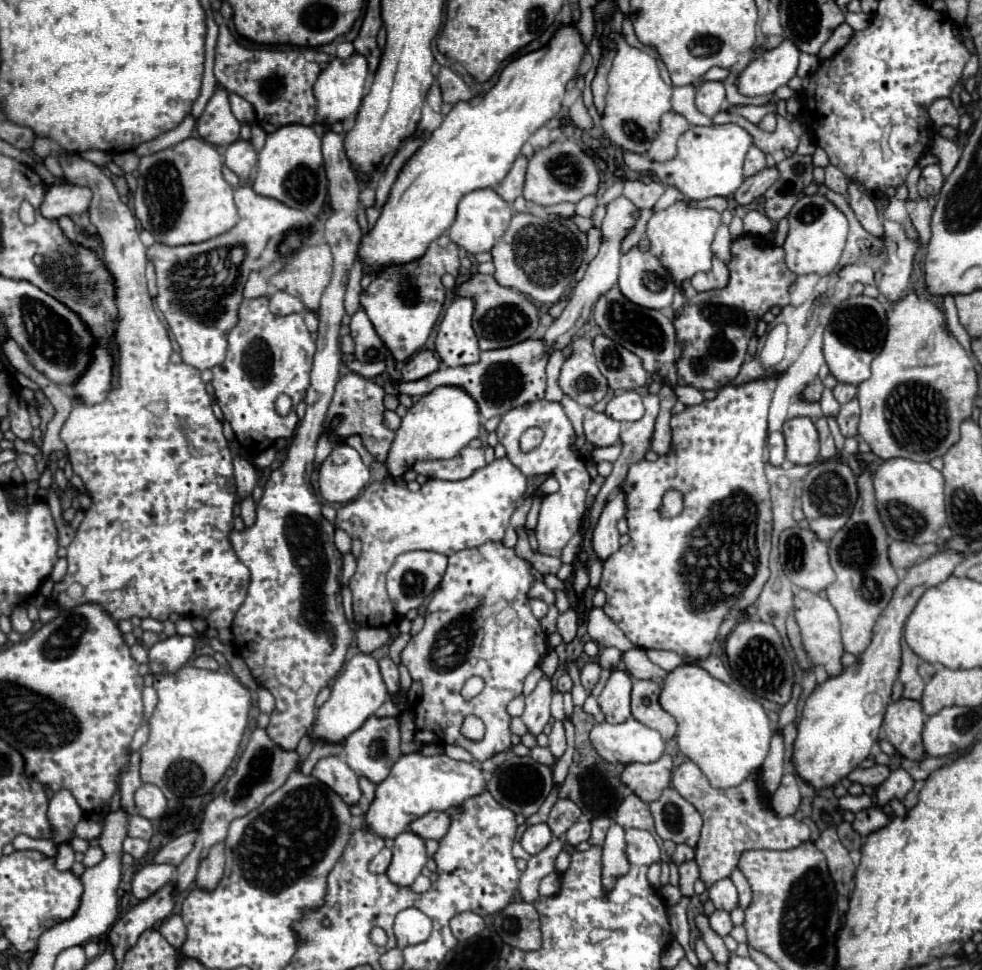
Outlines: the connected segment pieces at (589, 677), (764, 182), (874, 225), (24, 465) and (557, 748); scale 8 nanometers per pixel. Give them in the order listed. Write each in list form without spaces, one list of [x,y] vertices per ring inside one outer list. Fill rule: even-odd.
[[[586,663],[582,669],[580,669],[580,681],[582,681],[582,685],[584,685],[584,689],[586,691],[590,691],[596,683],[598,683],[598,679],[600,679],[600,673],[602,673],[602,667],[598,665],[598,663]]]
[[[766,167],[764,171],[744,179],[740,189],[734,193],[734,201],[738,205],[754,203],[756,199],[760,199],[766,193],[766,189],[770,189],[774,185],[776,179],[778,179],[778,169],[776,167]]]
[[[850,181],[848,195],[850,195],[850,207],[854,209],[862,227],[872,235],[882,235],[882,221],[876,213],[876,205],[872,203],[870,195],[862,189],[862,185],[856,181]]]
[[[18,455],[16,457],[16,465],[22,469],[26,481],[32,481],[32,479],[38,479],[38,469],[36,469],[36,461],[32,455]]]
[[[556,721],[556,723],[552,725],[552,731],[550,731],[550,735],[548,735],[548,741],[550,741],[550,745],[548,745],[550,753],[552,753],[556,759],[560,759],[560,757],[564,755],[564,751],[566,751],[566,737],[564,737],[562,721]]]

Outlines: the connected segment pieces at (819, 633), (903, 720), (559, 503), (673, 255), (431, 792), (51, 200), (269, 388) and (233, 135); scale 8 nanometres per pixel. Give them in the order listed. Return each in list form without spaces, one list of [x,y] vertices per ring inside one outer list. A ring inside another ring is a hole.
[[[800,589],[794,595],[794,617],[796,617],[796,623],[802,633],[804,649],[808,651],[808,657],[812,659],[812,665],[824,665],[828,675],[838,675],[842,671],[840,657],[842,657],[844,649],[842,649],[842,641],[840,641],[840,621],[838,621],[834,607],[830,605],[830,601],[820,597],[818,593]]]
[[[900,697],[898,701],[888,705],[884,715],[884,737],[902,753],[906,759],[920,761],[926,751],[922,747],[922,727],[924,713],[920,701],[908,701],[908,697]]]
[[[542,399],[542,401],[532,403],[530,407],[516,407],[516,409],[508,411],[502,417],[502,421],[496,429],[496,435],[498,435],[498,441],[506,449],[506,457],[526,477],[554,475],[556,481],[560,483],[558,493],[546,495],[542,499],[540,517],[538,517],[538,525],[536,525],[536,539],[538,539],[540,553],[560,557],[566,543],[576,535],[576,531],[580,527],[580,521],[582,521],[582,515],[586,513],[586,495],[588,495],[588,487],[590,487],[590,481],[592,481],[588,471],[586,471],[586,463],[582,461],[578,449],[574,447],[576,445],[576,433],[570,425],[568,417],[564,415],[560,403],[550,403],[550,401]],[[530,427],[540,427],[544,431],[544,439],[530,453],[522,453],[518,449],[518,439]]]
[[[674,203],[664,211],[656,211],[648,225],[646,235],[650,239],[650,251],[660,257],[660,263],[672,273],[674,285],[680,293],[684,293],[682,283],[686,279],[692,279],[698,271],[712,269],[712,241],[716,235],[716,229],[720,227],[720,213],[714,209],[692,209],[686,203]]]
[[[408,753],[396,761],[390,775],[376,787],[376,799],[366,813],[366,821],[376,835],[394,839],[398,833],[408,829],[408,821],[430,811],[458,807],[464,799],[482,793],[484,785],[482,771],[472,763],[454,761],[448,755],[426,757],[422,753]]]
[[[60,183],[48,187],[44,201],[40,205],[40,215],[56,221],[64,215],[80,215],[88,209],[92,199],[92,191],[86,187],[78,187],[72,183]]]
[[[244,299],[240,305],[240,321],[228,333],[228,355],[222,365],[212,367],[216,387],[216,399],[230,423],[238,445],[256,457],[270,449],[278,439],[290,439],[296,431],[298,417],[294,407],[304,399],[310,385],[310,369],[316,345],[310,331],[304,325],[300,313],[286,317],[274,317],[268,311],[268,299]],[[262,381],[266,381],[262,385]],[[280,393],[292,399],[292,411],[280,417],[274,411],[274,401]]]
[[[218,89],[196,121],[200,137],[212,145],[232,145],[240,139],[240,123],[230,111],[228,93]]]

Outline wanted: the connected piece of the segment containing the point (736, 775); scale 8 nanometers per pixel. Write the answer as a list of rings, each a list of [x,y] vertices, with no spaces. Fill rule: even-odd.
[[[698,663],[678,665],[664,677],[660,705],[678,723],[680,751],[702,769],[712,787],[726,789],[740,785],[754,769],[760,769],[782,707],[750,693],[738,681],[728,687],[718,680]],[[770,711],[776,713],[776,723],[772,723]]]

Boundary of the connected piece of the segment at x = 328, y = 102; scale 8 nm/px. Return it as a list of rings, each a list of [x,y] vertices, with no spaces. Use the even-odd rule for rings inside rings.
[[[360,53],[350,55],[348,59],[338,59],[334,57],[328,67],[318,75],[316,85],[314,85],[314,97],[316,97],[316,123],[328,127],[332,123],[344,121],[350,115],[356,115],[364,97],[364,85],[368,77],[368,63]]]

